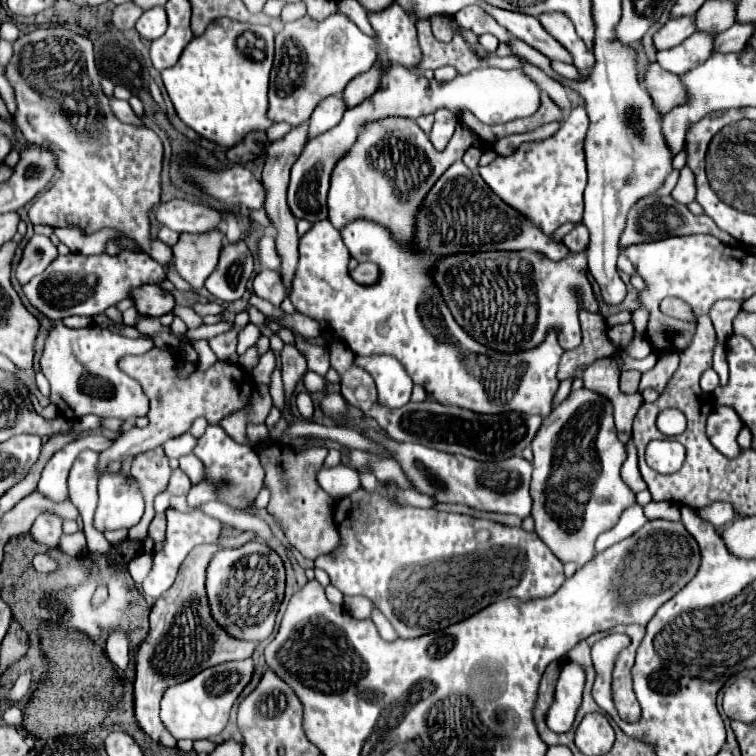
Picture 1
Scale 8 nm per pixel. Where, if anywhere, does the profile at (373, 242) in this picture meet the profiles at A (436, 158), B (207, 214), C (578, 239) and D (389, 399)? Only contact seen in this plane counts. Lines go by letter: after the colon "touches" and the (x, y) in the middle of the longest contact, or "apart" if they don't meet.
A: touches (385, 224)
B: apart
C: touches (566, 246)
D: touches (393, 357)

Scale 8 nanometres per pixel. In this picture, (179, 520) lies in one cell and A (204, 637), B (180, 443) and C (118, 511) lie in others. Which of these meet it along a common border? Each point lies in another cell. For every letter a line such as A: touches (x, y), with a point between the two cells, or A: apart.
A: touches (181, 564)
B: apart
C: apart

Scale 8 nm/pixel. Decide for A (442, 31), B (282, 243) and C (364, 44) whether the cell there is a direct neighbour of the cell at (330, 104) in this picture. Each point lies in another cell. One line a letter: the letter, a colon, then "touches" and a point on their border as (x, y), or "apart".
A: apart
B: touches (308, 129)
C: touches (321, 102)

